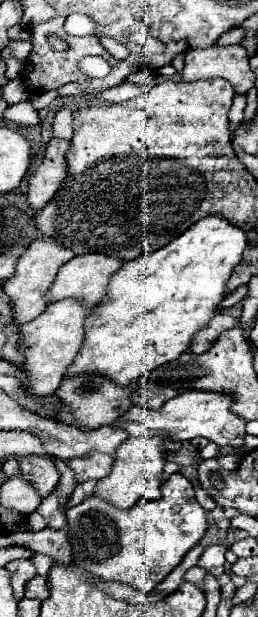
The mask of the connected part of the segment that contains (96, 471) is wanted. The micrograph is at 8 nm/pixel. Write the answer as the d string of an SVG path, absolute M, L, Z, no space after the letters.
M92 451L88 457L78 457L68 461L70 467L74 467L74 473L78 473L78 481L88 481L88 479L104 479L110 475L114 455L106 455L100 451Z

